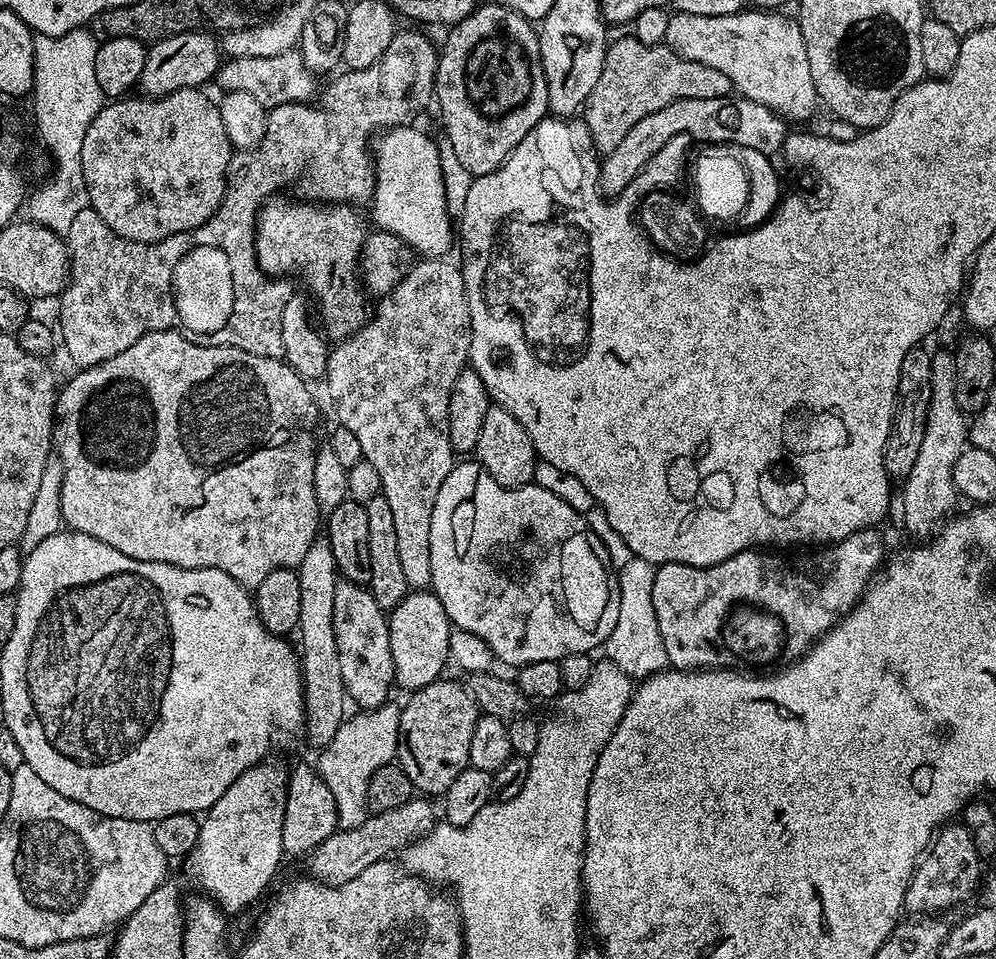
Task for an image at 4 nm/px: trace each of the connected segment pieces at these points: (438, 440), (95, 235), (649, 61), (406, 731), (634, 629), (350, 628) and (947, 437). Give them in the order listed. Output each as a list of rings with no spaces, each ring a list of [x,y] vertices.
[[[420,258],[409,267],[408,273],[394,285],[392,291],[379,297],[380,305],[376,308],[376,317],[369,319],[367,323],[356,329],[355,332],[343,337],[340,345],[333,347],[328,353],[328,396],[332,399],[332,408],[336,411],[336,420],[346,430],[358,438],[362,446],[364,459],[378,470],[380,479],[380,491],[390,502],[390,511],[394,517],[394,527],[398,529],[398,559],[402,562],[402,574],[406,574],[406,582],[416,590],[424,590],[432,584],[430,574],[430,518],[434,518],[434,502],[438,502],[438,490],[442,490],[442,482],[446,482],[446,474],[450,474],[454,463],[454,453],[450,442],[450,430],[448,429],[448,411],[450,410],[450,390],[454,390],[454,382],[458,374],[468,364],[468,351],[472,341],[472,323],[470,322],[470,310],[464,293],[464,274],[459,267],[451,264],[448,258]]]
[[[404,30],[397,31],[395,38],[390,42],[390,46],[386,46],[386,54],[382,54],[382,58],[374,66],[369,68],[358,68],[355,70],[345,71],[345,76],[340,76],[328,89],[321,91],[317,102],[301,102],[298,104],[283,104],[277,108],[268,109],[268,121],[266,122],[266,134],[262,138],[262,142],[256,148],[246,148],[243,150],[233,151],[230,162],[228,163],[228,183],[224,185],[224,197],[220,203],[220,211],[216,213],[218,222],[222,222],[226,228],[232,228],[232,258],[230,264],[232,266],[232,274],[234,276],[222,276],[222,278],[214,278],[210,276],[212,284],[212,294],[206,294],[206,302],[202,308],[202,316],[198,316],[198,324],[200,328],[194,328],[186,322],[184,314],[186,310],[192,308],[182,308],[180,302],[180,292],[176,288],[176,274],[178,274],[178,242],[180,242],[180,264],[184,262],[184,232],[179,232],[173,236],[168,236],[165,240],[160,240],[157,244],[143,244],[142,242],[134,242],[122,238],[118,234],[114,234],[114,230],[110,230],[110,226],[106,226],[106,222],[102,222],[102,218],[98,218],[98,214],[93,208],[86,207],[82,210],[82,214],[78,214],[74,218],[74,223],[71,224],[70,230],[66,234],[66,243],[68,245],[68,278],[66,287],[58,297],[60,303],[60,324],[58,323],[59,339],[66,346],[66,350],[70,350],[74,362],[82,370],[86,368],[93,368],[102,362],[106,362],[110,358],[114,358],[122,350],[130,350],[130,346],[134,346],[134,342],[138,342],[138,338],[142,338],[150,331],[167,332],[169,330],[179,330],[181,333],[187,334],[189,337],[195,338],[201,344],[210,344],[217,348],[237,348],[238,350],[246,350],[250,354],[258,354],[266,358],[281,359],[284,354],[284,347],[282,346],[282,310],[286,310],[286,302],[294,294],[294,288],[288,285],[289,281],[284,278],[273,278],[261,268],[256,261],[256,222],[260,219],[260,209],[273,199],[283,188],[296,187],[301,192],[301,197],[307,198],[312,202],[331,202],[333,204],[343,204],[345,202],[355,201],[355,196],[359,194],[364,188],[364,175],[369,175],[370,172],[370,156],[364,153],[364,146],[368,142],[368,132],[372,132],[376,127],[380,126],[382,130],[389,126],[404,126],[412,120],[428,103],[433,103],[434,89],[436,87],[436,62],[438,59],[437,45],[432,45],[426,37],[420,32],[404,32]]]
[[[625,34],[621,40],[613,39],[608,45],[608,53],[602,66],[602,78],[598,78],[594,90],[590,90],[590,98],[584,103],[582,119],[592,135],[592,142],[597,153],[607,154],[614,146],[622,143],[622,138],[630,134],[630,129],[637,122],[645,122],[654,114],[654,110],[662,110],[662,106],[670,106],[670,102],[678,102],[686,98],[718,98],[728,96],[733,91],[730,78],[718,70],[710,70],[710,66],[702,66],[700,62],[690,62],[664,44],[646,46],[638,42],[636,37]]]
[[[441,678],[426,686],[415,689],[408,701],[403,701],[398,725],[398,763],[406,770],[406,778],[410,778],[413,789],[428,798],[440,798],[446,790],[450,790],[454,778],[462,774],[470,765],[470,742],[474,738],[474,726],[481,718],[474,698],[470,698],[467,687],[463,683],[455,684],[452,680]]]
[[[633,558],[618,568],[618,622],[606,641],[606,656],[633,678],[652,676],[669,667],[666,646],[662,646],[662,634],[658,630],[658,618],[654,614],[656,569],[657,565],[639,558]]]
[[[341,579],[334,590],[334,639],[337,643],[339,665],[342,670],[342,682],[347,699],[357,704],[360,710],[375,710],[389,703],[388,696],[396,684],[396,667],[390,654],[390,634],[388,633],[388,617],[385,609],[378,606],[376,599],[365,585],[355,584]]]
[[[933,351],[930,366],[930,410],[926,414],[926,435],[922,438],[922,450],[918,452],[918,462],[914,462],[914,466],[902,480],[904,483],[902,524],[916,536],[931,537],[937,531],[941,521],[953,511],[951,508],[955,506],[956,500],[958,501],[958,493],[954,486],[954,462],[958,462],[958,454],[962,454],[965,448],[969,447],[969,427],[966,414],[958,406],[956,397],[956,357],[951,351]]]

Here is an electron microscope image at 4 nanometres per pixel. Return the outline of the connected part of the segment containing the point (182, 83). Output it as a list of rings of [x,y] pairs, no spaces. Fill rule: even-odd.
[[[183,32],[177,36],[171,36],[165,40],[160,40],[148,48],[146,66],[142,66],[142,78],[138,88],[145,97],[159,98],[169,96],[183,88],[200,88],[207,80],[211,81],[220,70],[222,63],[222,53],[220,45],[209,33],[206,32]]]

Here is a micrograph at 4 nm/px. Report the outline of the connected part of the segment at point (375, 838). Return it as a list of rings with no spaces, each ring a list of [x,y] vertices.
[[[413,798],[394,810],[369,815],[358,826],[335,831],[311,851],[311,879],[322,884],[345,884],[350,882],[350,878],[358,878],[366,866],[388,860],[391,852],[399,853],[434,827],[438,820],[438,808],[432,804],[435,803],[428,798]]]

